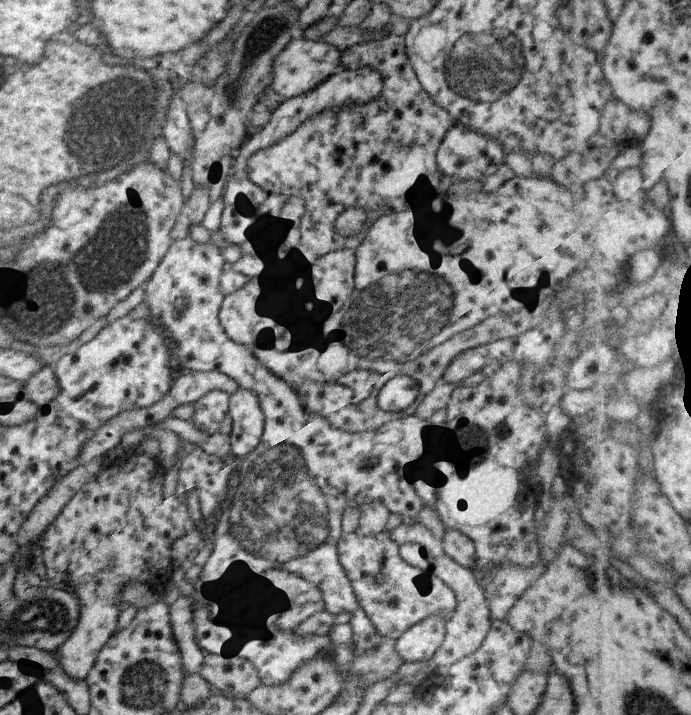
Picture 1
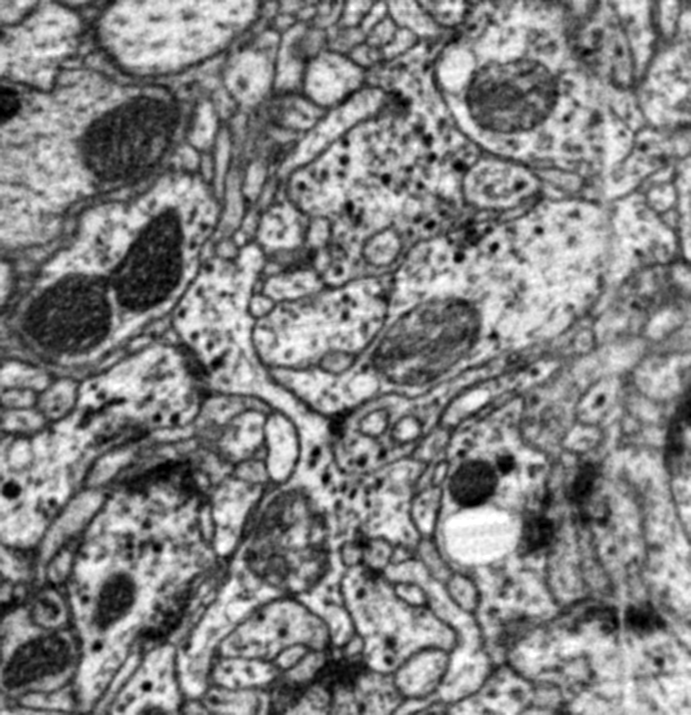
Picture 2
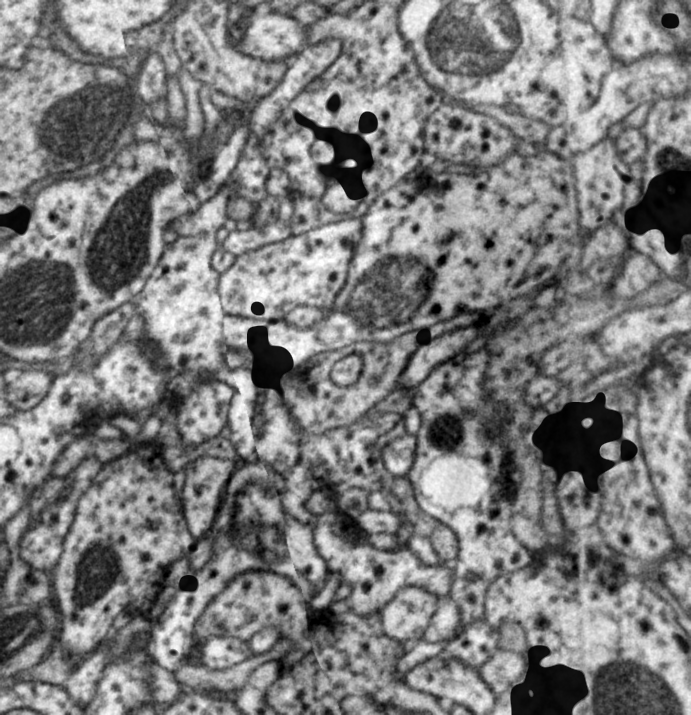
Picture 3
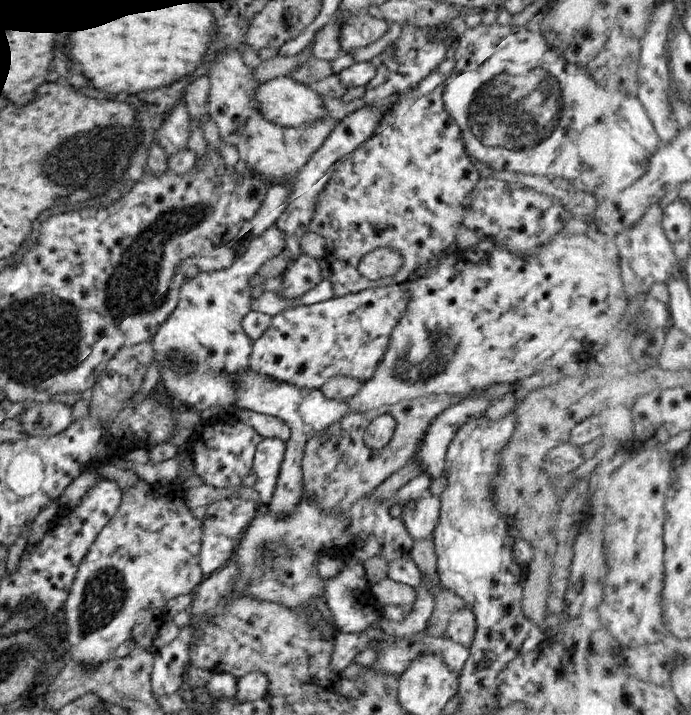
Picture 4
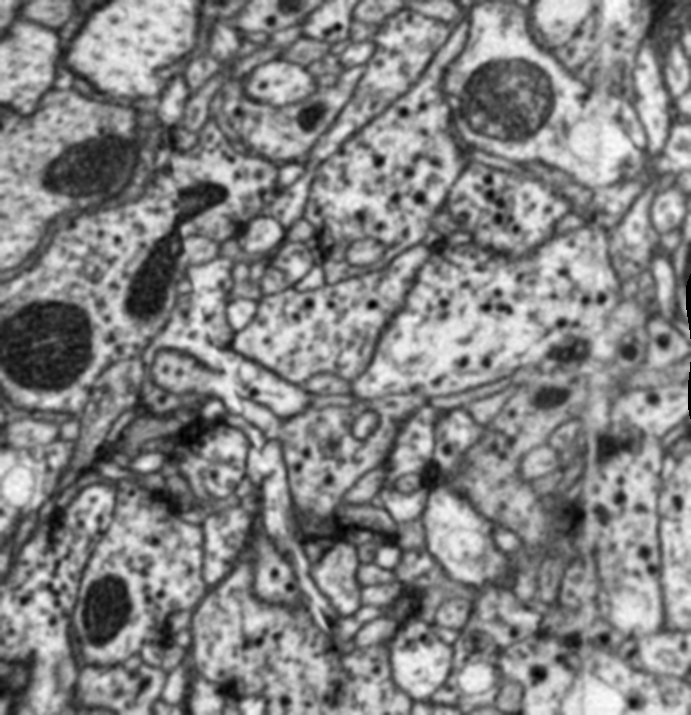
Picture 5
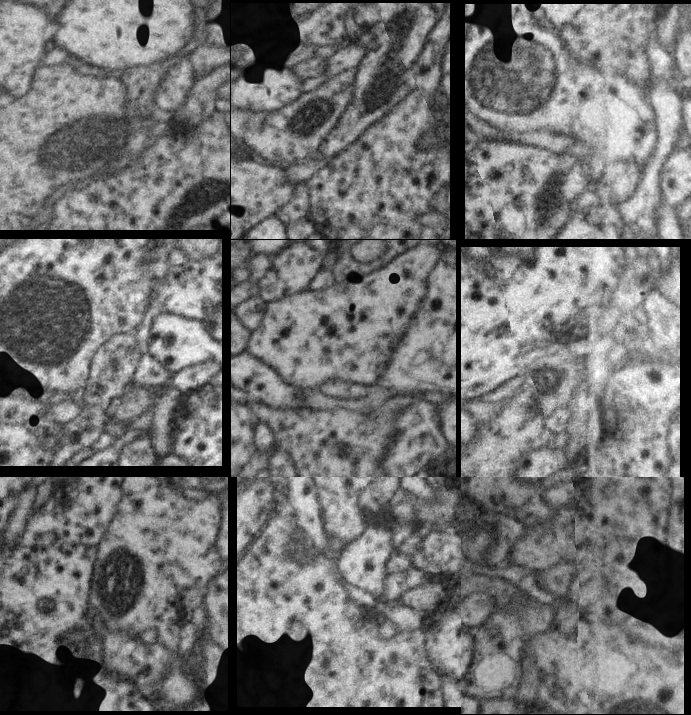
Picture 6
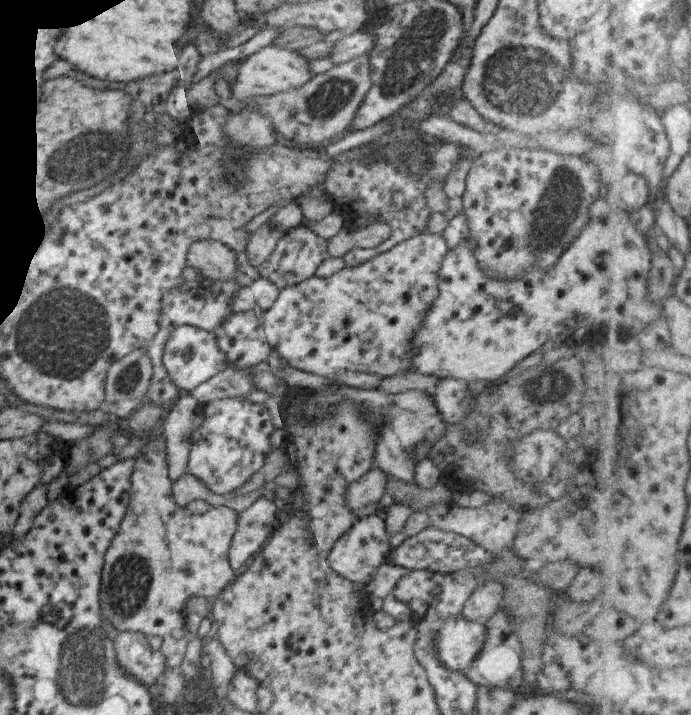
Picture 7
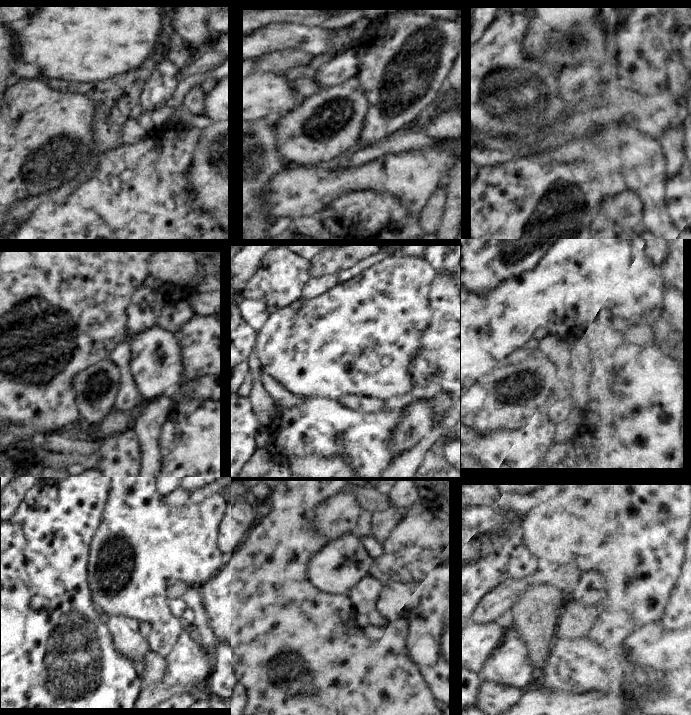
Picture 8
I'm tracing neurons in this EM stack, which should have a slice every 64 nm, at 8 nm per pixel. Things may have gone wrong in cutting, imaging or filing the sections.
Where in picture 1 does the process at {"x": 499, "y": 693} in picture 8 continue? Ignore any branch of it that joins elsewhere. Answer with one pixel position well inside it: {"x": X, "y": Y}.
{"x": 525, "y": 693}

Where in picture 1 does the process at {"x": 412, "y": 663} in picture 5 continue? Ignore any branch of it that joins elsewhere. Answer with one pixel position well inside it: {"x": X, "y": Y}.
{"x": 417, "y": 644}

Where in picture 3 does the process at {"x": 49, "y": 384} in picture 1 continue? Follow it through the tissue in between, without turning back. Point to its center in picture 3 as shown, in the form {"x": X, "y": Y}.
{"x": 26, "y": 391}

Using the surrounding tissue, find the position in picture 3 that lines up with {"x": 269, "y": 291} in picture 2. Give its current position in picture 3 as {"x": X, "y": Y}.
{"x": 233, "y": 246}

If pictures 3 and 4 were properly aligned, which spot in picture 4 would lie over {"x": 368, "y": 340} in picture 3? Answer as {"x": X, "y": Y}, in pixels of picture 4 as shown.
{"x": 400, "y": 403}

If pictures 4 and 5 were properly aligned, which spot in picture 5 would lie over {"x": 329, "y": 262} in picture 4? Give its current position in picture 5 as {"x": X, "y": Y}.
{"x": 318, "y": 252}

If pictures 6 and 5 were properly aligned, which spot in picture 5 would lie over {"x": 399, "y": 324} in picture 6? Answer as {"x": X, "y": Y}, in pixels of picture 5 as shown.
{"x": 390, "y": 326}

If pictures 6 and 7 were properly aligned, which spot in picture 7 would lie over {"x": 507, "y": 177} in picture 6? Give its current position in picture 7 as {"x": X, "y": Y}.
{"x": 515, "y": 184}

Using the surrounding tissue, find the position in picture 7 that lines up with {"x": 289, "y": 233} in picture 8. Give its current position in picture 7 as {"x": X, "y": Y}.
{"x": 290, "y": 210}

